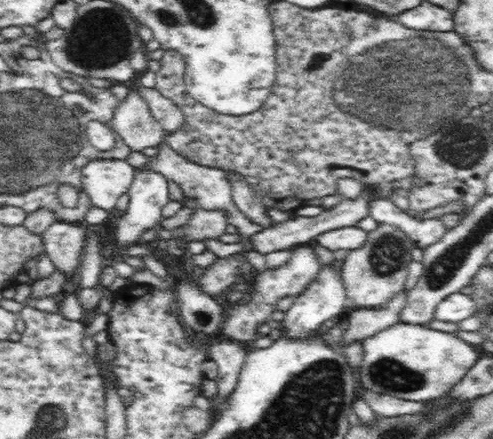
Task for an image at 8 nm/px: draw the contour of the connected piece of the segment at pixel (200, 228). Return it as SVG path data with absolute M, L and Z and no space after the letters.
M197 208L189 216L188 221L172 230L176 245L186 250L195 240L218 240L225 233L228 213L226 211L204 210Z

